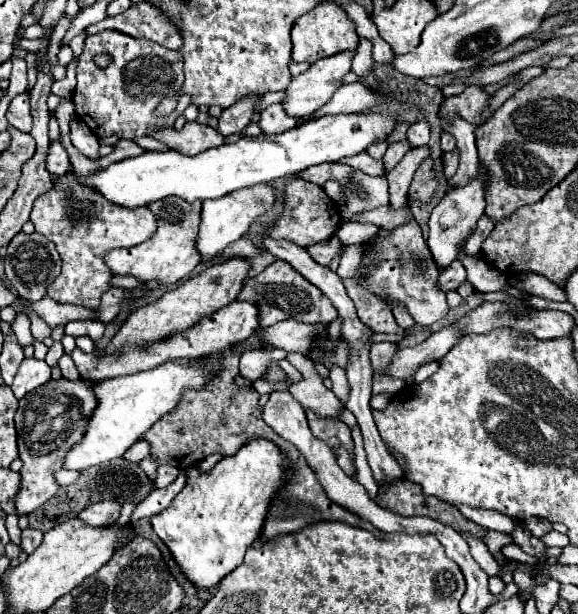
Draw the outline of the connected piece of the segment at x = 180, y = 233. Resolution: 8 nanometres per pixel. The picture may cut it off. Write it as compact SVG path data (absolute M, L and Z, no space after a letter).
M163 198L159 202L151 202L149 210L157 218L157 232L147 242L135 248L115 248L105 254L107 266L113 274L133 274L143 282L159 280L161 284L177 284L183 280L199 262L199 250L195 250L195 234L199 234L199 216L201 202L183 202L181 198Z

